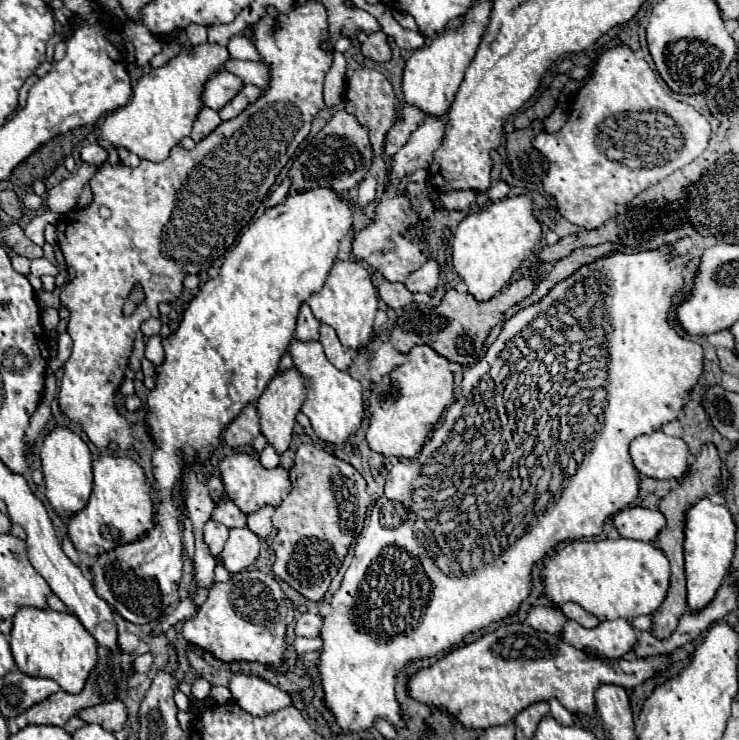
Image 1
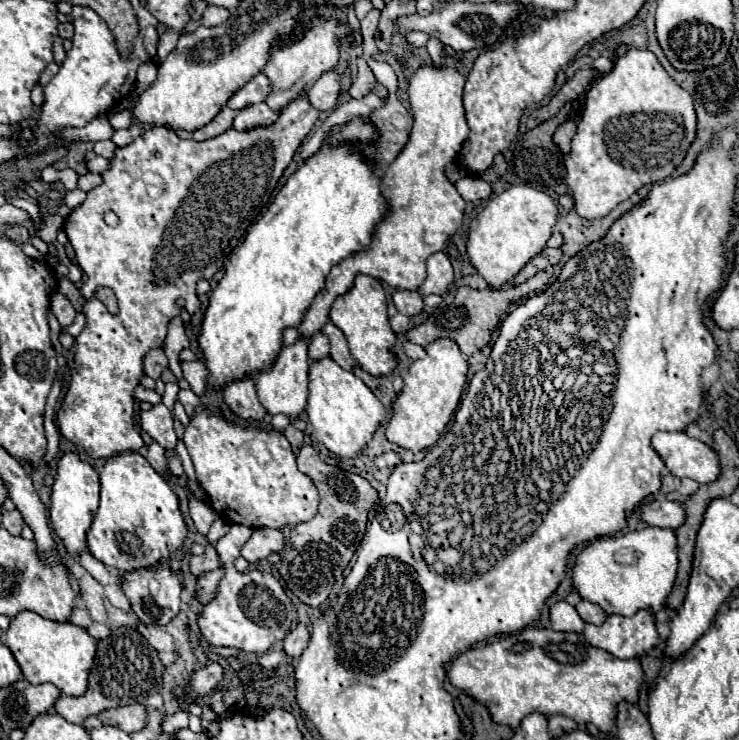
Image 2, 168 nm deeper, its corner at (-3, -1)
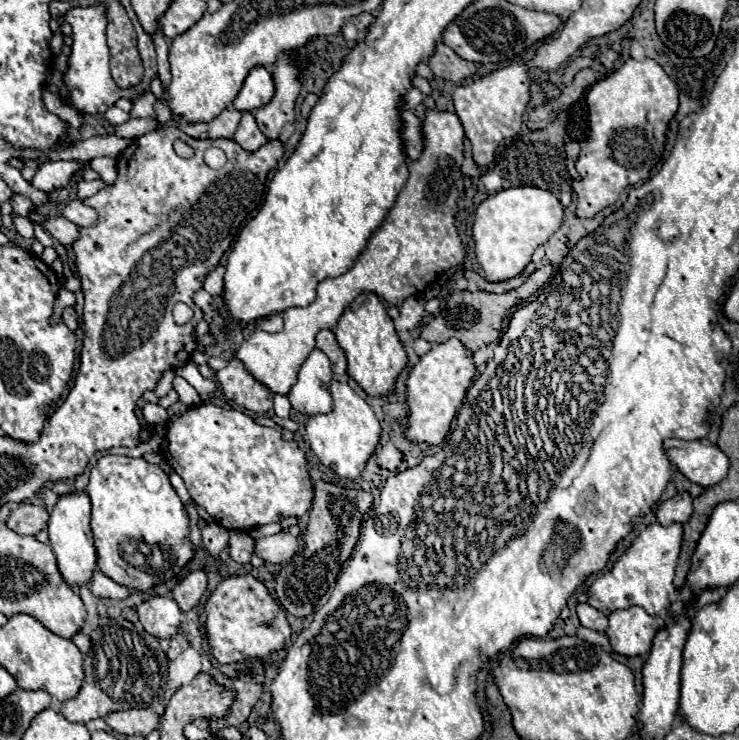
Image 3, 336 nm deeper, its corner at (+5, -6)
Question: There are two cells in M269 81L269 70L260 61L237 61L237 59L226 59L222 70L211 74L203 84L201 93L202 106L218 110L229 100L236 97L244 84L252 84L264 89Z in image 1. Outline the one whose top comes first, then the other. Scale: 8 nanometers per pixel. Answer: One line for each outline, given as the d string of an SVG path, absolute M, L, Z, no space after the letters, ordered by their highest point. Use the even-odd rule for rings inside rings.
M226 59L222 65L222 71L236 75L244 84L252 84L260 89L264 89L269 81L269 70L260 61Z
M219 70L219 72L211 74L203 84L202 106L210 107L213 110L221 109L223 105L228 104L229 100L236 97L236 93L240 92L243 85L242 79L231 73Z

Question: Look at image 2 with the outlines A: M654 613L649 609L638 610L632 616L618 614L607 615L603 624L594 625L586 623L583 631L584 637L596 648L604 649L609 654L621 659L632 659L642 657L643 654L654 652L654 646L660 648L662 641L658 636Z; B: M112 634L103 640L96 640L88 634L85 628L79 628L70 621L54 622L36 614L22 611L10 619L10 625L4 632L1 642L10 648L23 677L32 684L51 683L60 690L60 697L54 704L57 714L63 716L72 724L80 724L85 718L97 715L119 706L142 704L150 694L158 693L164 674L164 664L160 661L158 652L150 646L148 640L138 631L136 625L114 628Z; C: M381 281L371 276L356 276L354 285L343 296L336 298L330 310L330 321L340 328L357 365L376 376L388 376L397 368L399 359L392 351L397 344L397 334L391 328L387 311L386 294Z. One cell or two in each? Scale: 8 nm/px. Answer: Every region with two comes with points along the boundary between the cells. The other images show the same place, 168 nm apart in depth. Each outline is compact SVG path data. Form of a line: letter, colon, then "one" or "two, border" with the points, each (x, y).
A: one
B: two, border (97, 641), (85, 691), (77, 696), (61, 695)
C: one

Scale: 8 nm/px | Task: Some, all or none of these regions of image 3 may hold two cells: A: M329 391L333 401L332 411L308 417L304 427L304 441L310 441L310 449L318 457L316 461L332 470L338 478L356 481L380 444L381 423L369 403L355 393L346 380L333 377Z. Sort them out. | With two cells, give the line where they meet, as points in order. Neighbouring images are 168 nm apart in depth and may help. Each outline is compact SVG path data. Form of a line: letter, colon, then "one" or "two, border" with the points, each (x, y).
A: one

